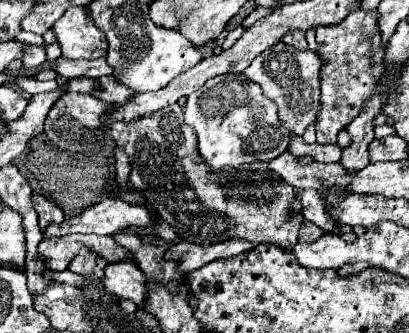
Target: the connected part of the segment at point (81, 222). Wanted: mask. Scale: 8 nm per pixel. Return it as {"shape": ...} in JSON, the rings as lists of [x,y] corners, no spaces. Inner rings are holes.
{"shape":[[[106,197],[90,209],[74,215],[62,223],[50,223],[44,237],[64,237],[70,233],[94,233],[94,235],[112,235],[130,225],[150,227],[152,213],[146,207],[124,203],[118,197]]]}

